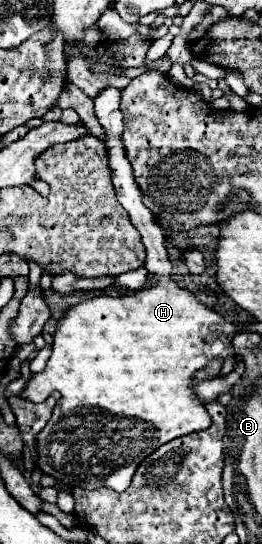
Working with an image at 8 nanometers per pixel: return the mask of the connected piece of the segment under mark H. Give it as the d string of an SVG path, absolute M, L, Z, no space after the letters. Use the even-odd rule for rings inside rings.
M161 276L155 286L123 298L95 296L69 308L53 334L53 354L47 360L45 370L33 374L21 392L21 396L27 396L31 402L43 402L53 390L61 392L53 418L37 440L37 466L71 488L83 486L93 490L107 486L115 492L123 492L131 484L137 464L161 444L209 428L211 416L205 406L229 392L245 372L243 362L231 354L231 344L225 340L221 342L225 322L229 320L199 302L193 292L179 288L171 276ZM227 358L235 360L231 374L193 384L195 372L205 368L211 360Z

